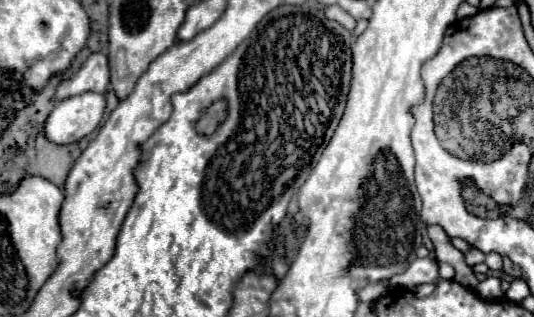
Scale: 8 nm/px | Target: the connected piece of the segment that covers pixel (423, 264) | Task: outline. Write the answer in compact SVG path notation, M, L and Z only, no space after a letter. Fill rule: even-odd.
M416 259L406 271L394 275L390 279L390 283L394 287L402 287L406 291L412 291L416 285L422 285L422 283L434 283L438 277L438 267L432 259Z

